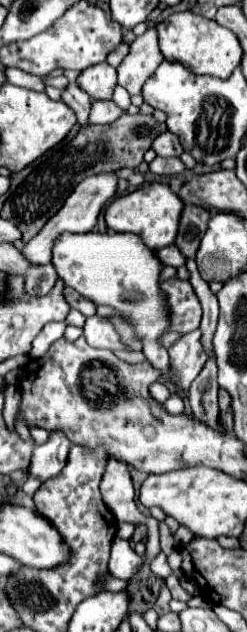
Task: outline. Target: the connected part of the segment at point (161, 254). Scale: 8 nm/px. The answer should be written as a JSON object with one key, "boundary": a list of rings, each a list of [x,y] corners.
{"boundary":[[[176,244],[166,246],[166,248],[160,248],[156,254],[158,254],[158,258],[160,258],[166,266],[176,266],[176,268],[180,268],[180,266],[186,264],[186,256],[182,256],[182,252],[176,248]]]}

